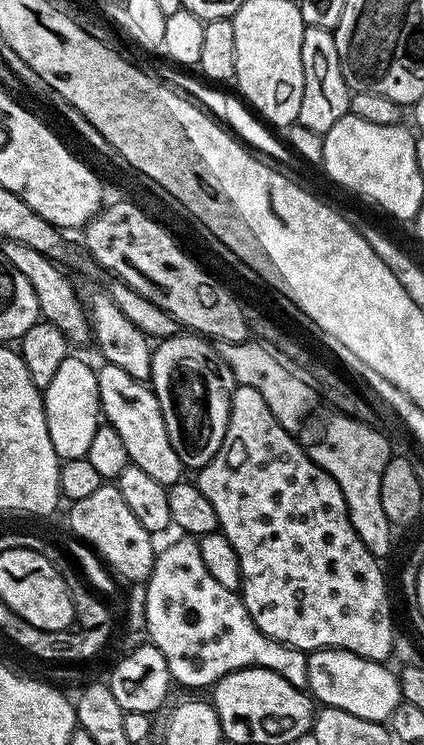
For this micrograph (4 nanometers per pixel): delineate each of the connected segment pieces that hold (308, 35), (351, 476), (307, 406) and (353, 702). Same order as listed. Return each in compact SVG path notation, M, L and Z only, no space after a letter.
M305 27L302 38L302 70L304 85L302 86L302 110L298 110L298 122L306 126L306 130L326 133L334 122L349 115L348 101L350 89L346 78L342 78L342 66L338 62L338 46L332 32L321 28Z
M332 414L324 424L324 429L312 428L308 436L306 451L308 456L326 474L338 482L338 490L342 490L342 498L346 498L348 517L366 550L377 558L392 548L392 532L394 525L386 518L386 510L382 510L382 474L388 461L394 455L394 449L388 445L388 440L371 423L355 420L353 416Z
M252 338L242 342L219 342L218 351L232 371L233 381L258 390L258 394L262 394L262 399L266 401L266 406L270 406L270 414L278 418L278 422L287 432L295 433L296 427L311 414L312 407L318 401L317 389L299 371L291 372L287 368L289 365L267 344Z
M320 648L307 653L308 687L313 701L325 708L346 710L346 714L358 714L358 718L391 721L392 711L402 703L400 678L391 672L387 663L367 660L358 654L350 654L341 648Z

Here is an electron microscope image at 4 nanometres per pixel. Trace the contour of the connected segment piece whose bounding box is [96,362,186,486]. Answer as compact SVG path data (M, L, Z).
M109 363L99 365L96 377L103 419L111 428L118 430L122 443L126 446L130 463L138 466L138 470L150 474L154 482L165 486L178 483L185 475L186 469L178 454L174 454L174 446L170 446L166 422L162 418L156 393L145 381L132 378L130 374L126 374L126 370Z

